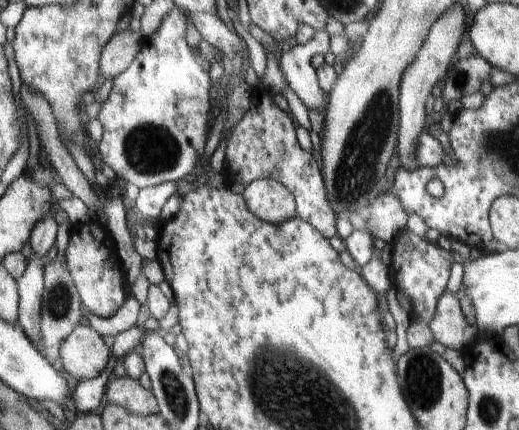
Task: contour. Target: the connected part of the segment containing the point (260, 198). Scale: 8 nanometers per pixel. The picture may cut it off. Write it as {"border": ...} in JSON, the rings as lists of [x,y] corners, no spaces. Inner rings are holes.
{"border":[[[256,179],[241,195],[247,209],[262,222],[279,225],[296,218],[294,197],[289,190],[272,179]]]}

